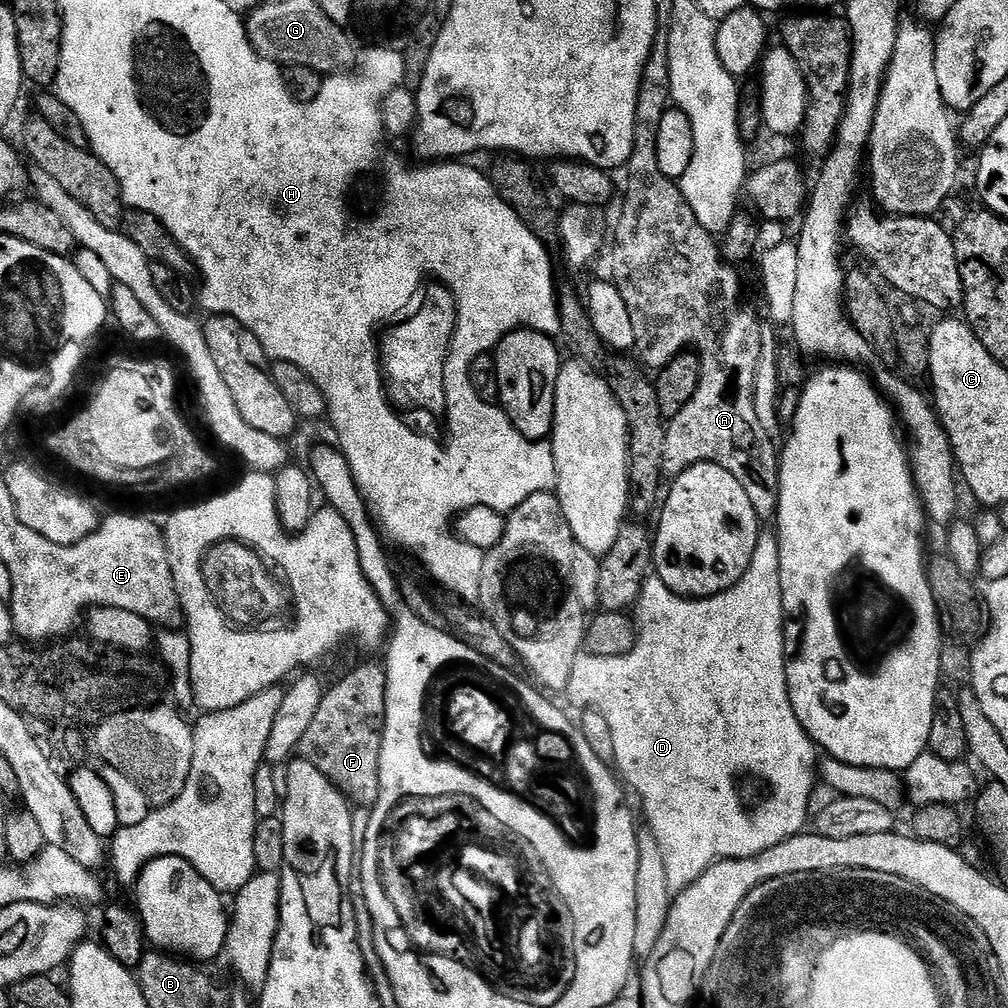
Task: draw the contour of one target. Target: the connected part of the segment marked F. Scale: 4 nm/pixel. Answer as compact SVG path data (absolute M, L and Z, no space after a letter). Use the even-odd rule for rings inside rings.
M383 663L360 664L348 672L336 685L324 693L322 702L315 705L312 721L307 721L304 736L300 739L299 755L308 760L331 782L357 809L375 809L380 793L380 755L386 714L386 674Z

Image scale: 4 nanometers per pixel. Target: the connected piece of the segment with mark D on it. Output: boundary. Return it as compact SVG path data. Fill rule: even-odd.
M764 530L760 533L760 541L754 550L754 558L746 574L742 574L742 578L733 588L728 588L717 596L685 599L672 592L659 576L649 575L642 586L642 594L634 609L636 645L625 656L582 654L574 662L566 696L569 696L574 703L580 704L581 709L598 710L598 714L602 714L602 718L610 722L610 734L614 734L615 771L629 789L632 787L644 799L644 814L648 818L647 827L662 846L662 854L666 858L666 882L670 882L673 893L678 894L683 888L691 886L717 860L745 860L762 854L770 850L770 846L778 846L778 842L786 842L790 838L801 835L805 831L804 823L809 823L810 790L814 790L814 786L818 783L818 749L806 734L806 730L802 730L802 722L798 722L794 714L794 706L790 706L790 694L786 682L788 665L786 655L784 656L784 615L786 609L780 581L780 541L773 533L771 536L768 530ZM664 604L668 608L680 608L684 604L684 625L677 632L655 632L648 625L663 622Z

